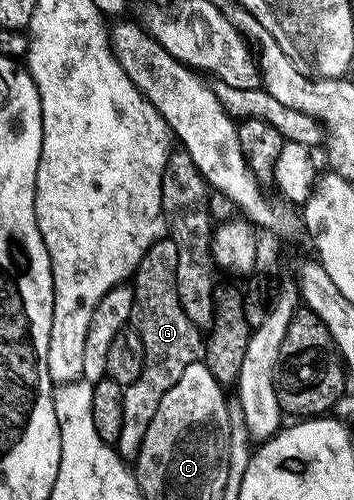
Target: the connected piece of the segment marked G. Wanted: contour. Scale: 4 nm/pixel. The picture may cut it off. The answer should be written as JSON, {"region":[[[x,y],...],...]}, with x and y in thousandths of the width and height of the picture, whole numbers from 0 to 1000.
{"region":[[[489,474],[455,476],[429,488],[429,496],[418,496],[418,504],[407,504],[390,538],[373,550],[379,584],[373,652],[390,662],[395,680],[407,688],[407,736],[395,752],[384,752],[384,760],[373,760],[373,768],[345,782],[350,850],[339,854],[328,898],[356,920],[390,914],[407,864],[418,860],[429,832],[441,832],[441,816],[452,812],[452,800],[463,800],[463,784],[486,776],[486,768],[508,760],[520,736],[531,736],[531,728],[562,722],[573,706],[573,670],[562,654],[548,652],[542,640],[531,640],[531,632],[520,628],[520,616],[492,574],[500,518],[503,498]]]}

